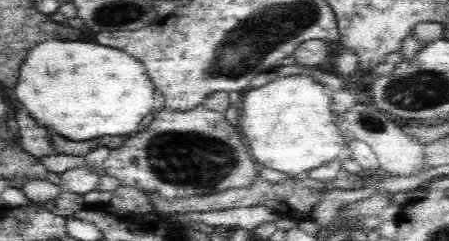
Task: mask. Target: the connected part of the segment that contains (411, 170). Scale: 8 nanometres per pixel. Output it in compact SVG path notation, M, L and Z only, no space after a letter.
M357 102L357 105L353 104L353 107L351 106L342 114L333 113L332 116L342 133L364 141L372 147L380 163L381 171L387 172L391 176L409 177L426 170L426 167L422 165L425 157L425 145L405 134L401 130L401 125L396 123L395 118L387 112L375 109L373 105L367 105L367 103Z

